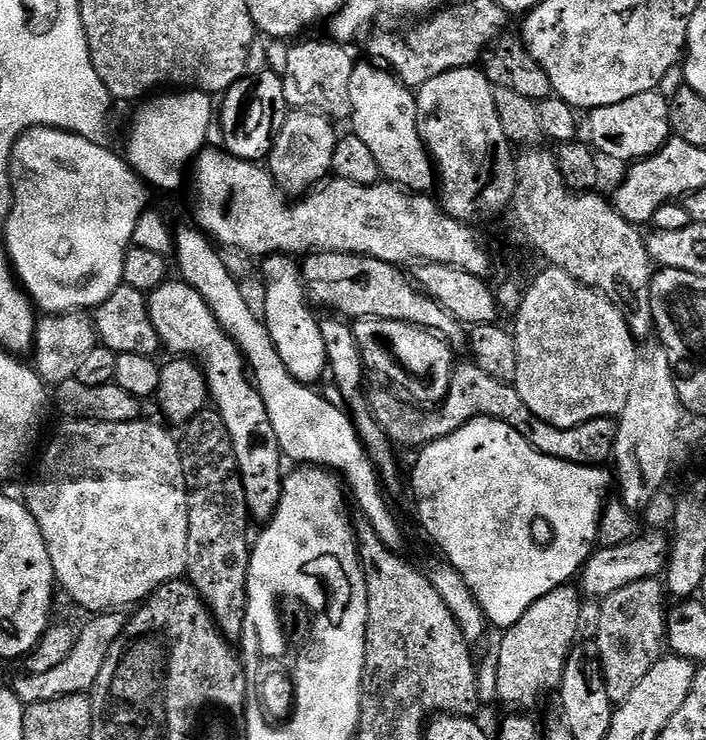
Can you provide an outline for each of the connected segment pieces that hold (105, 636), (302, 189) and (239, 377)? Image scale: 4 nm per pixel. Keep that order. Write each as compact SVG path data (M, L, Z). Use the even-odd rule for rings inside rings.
M113 610L93 615L89 620L92 621L84 629L81 627L77 631L74 650L70 650L70 655L61 664L46 670L43 674L25 671L24 676L18 677L14 682L11 681L12 691L25 706L38 702L50 702L54 698L83 696L91 693L92 687L98 680L98 673L102 670L102 662L106 658L106 654L110 654L114 642L122 634L126 616L123 611Z
M309 109L289 111L286 122L268 155L266 167L274 182L288 198L299 198L325 183L333 175L334 150L340 136L333 121Z
M179 278L169 279L167 284L158 286L153 292L147 293L148 314L154 330L158 334L161 345L169 348L169 353L180 358L195 358L204 370L204 377L208 379L208 395L215 411L219 412L222 422L226 422L226 430L230 430L230 442L234 446L234 458L238 462L238 470L242 478L242 490L246 490L246 506L249 517L253 521L267 522L278 510L278 502L282 498L284 478L286 475L286 461L280 447L278 437L274 434L274 426L270 426L270 414L266 414L266 406L260 397L255 383L246 371L246 361L240 347L228 336L227 330L220 327L218 318L210 310L210 306L198 294L198 290L191 288ZM225 348L228 353L223 356L220 351Z

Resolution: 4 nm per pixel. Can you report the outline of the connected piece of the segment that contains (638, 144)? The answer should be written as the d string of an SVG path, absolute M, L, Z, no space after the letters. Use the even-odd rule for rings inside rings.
M659 91L638 94L634 98L626 98L626 102L618 102L614 106L602 106L591 109L589 120L586 120L586 132L592 135L590 144L601 157L609 156L612 160L628 160L635 162L655 155L668 143L674 132L674 112L670 107L670 100L660 96Z

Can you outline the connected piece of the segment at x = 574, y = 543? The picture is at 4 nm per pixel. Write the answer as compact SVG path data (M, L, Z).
M479 416L477 420L466 422L466 426L462 426L446 438L436 440L433 444L425 444L423 448L419 449L417 456L420 457L417 458L416 465L412 468L412 496L416 499L416 516L420 519L425 534L434 543L440 544L441 550L448 555L445 556L447 563L457 568L462 574L466 586L470 586L474 598L480 603L485 621L491 627L493 624L494 627L500 628L499 630L512 628L523 618L526 610L530 610L530 606L534 602L538 602L538 598L550 594L550 590L569 583L588 563L589 556L592 555L598 544L600 516L604 513L604 505L610 496L608 487L611 484L613 487L614 484L607 467L571 464L562 462L558 458L550 458L546 454L534 450L534 446L530 446L530 442L526 442L526 438L522 438L522 434L518 434L518 430L514 430L506 422L491 420L485 416Z

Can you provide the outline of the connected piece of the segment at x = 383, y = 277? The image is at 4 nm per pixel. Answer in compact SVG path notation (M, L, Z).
M318 252L309 255L303 261L302 271L307 299L313 305L321 304L322 307L329 308L332 311L329 313L339 314L352 322L365 320L368 316L379 320L401 320L419 328L429 329L436 335L444 337L453 349L460 350L460 348L467 349L469 347L469 333L466 331L465 325L454 319L445 308L438 306L438 302L434 302L434 298L421 292L414 283L413 277L409 273L408 276L404 273L407 271L403 267L387 264L378 258L356 256L352 252Z

